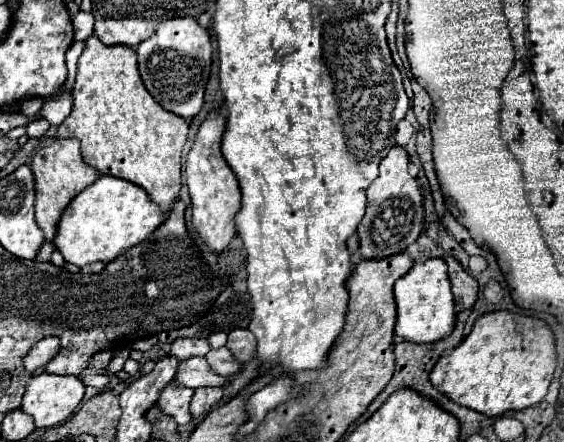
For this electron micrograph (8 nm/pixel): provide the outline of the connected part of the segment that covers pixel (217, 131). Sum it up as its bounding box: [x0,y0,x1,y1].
[185,111,241,255]

